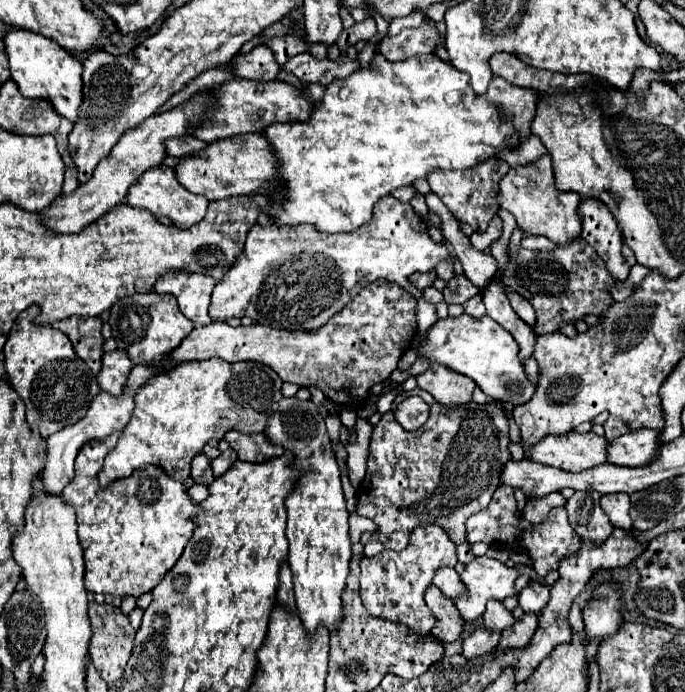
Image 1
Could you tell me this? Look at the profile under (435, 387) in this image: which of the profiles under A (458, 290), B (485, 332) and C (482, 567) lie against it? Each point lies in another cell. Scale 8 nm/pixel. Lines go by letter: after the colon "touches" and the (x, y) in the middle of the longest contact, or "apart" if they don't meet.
A: apart
B: touches (456, 372)
C: apart

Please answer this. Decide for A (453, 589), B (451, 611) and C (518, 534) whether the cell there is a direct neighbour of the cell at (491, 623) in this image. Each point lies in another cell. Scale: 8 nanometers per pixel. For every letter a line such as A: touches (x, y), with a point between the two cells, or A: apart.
A: apart
B: apart
C: apart

